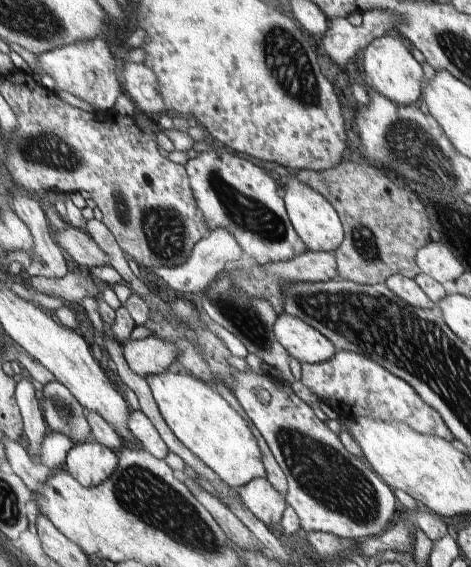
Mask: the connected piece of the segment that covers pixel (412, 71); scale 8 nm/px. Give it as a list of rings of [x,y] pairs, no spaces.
[[[381,36],[374,39],[364,49],[362,64],[364,64],[364,76],[368,78],[368,84],[387,99],[399,105],[412,105],[421,100],[424,80],[422,65],[414,59],[408,42],[402,37]]]

